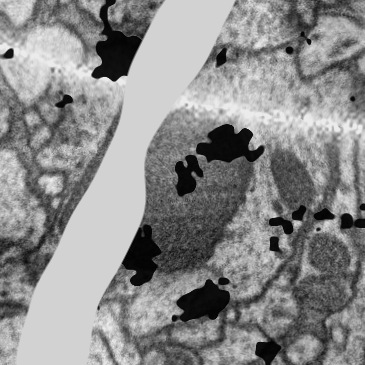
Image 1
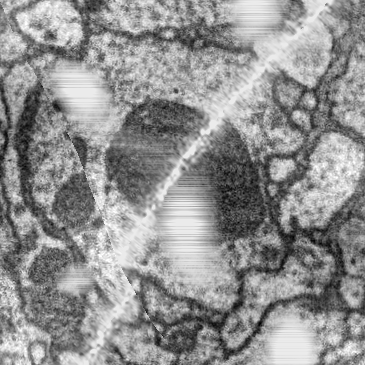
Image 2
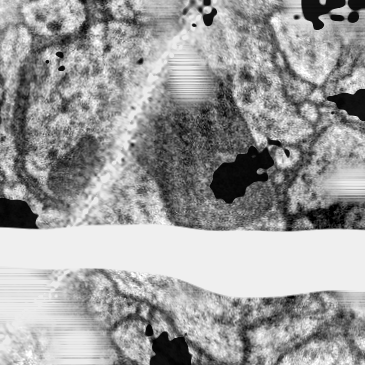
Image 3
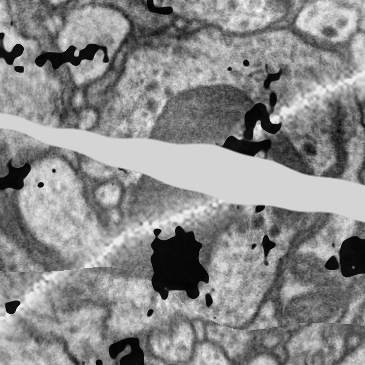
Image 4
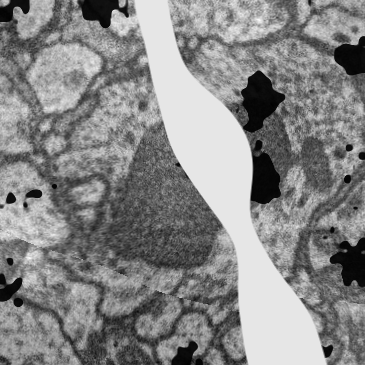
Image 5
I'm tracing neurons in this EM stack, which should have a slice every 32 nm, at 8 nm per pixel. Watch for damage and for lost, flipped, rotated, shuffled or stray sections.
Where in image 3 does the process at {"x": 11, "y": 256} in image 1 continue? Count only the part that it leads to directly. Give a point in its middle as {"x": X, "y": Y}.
{"x": 268, "y": 344}

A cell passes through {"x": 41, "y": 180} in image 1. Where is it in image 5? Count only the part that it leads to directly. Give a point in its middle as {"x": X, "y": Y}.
{"x": 87, "y": 192}

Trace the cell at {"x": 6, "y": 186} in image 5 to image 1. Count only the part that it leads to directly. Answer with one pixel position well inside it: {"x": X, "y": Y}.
{"x": 0, "y": 182}

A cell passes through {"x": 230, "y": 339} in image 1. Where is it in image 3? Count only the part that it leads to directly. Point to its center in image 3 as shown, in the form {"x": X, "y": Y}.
{"x": 134, "y": 339}

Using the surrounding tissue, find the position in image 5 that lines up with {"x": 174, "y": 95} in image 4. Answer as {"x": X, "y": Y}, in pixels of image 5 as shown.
{"x": 148, "y": 129}

